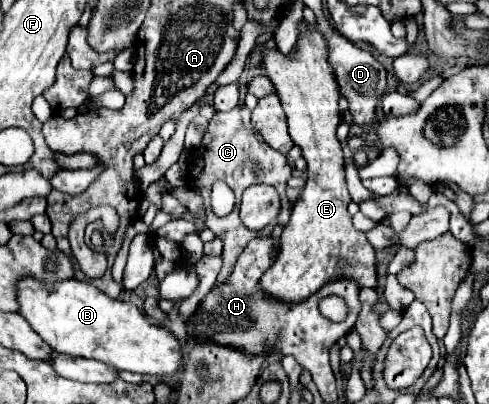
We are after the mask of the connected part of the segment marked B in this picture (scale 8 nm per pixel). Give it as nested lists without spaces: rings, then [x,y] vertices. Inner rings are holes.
[[[23,278],[19,282],[17,294],[19,294],[19,314],[25,316],[27,322],[31,324],[31,328],[59,354],[93,358],[93,360],[101,360],[117,370],[159,376],[163,380],[167,380],[169,376],[177,374],[177,370],[183,368],[183,350],[181,350],[181,342],[175,334],[171,334],[159,322],[145,316],[135,304],[113,300],[113,298],[105,296],[93,284],[79,282],[79,280],[43,284],[35,278]]]

